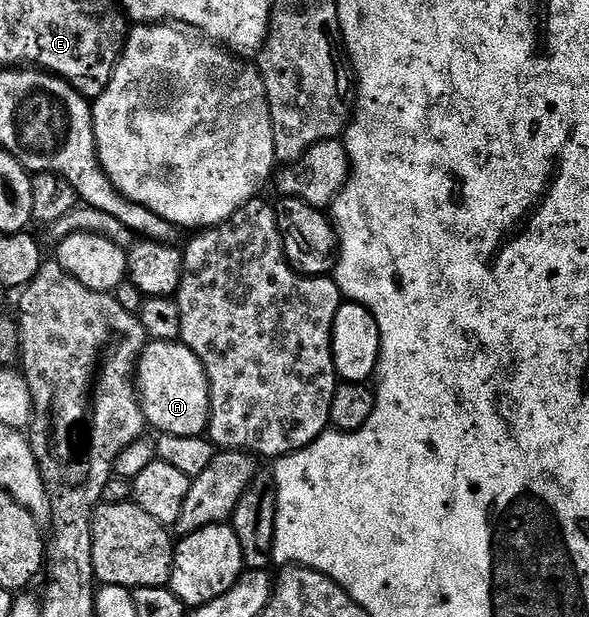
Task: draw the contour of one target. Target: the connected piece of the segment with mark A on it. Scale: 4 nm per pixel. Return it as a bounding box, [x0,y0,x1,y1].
[137,340,211,436]

